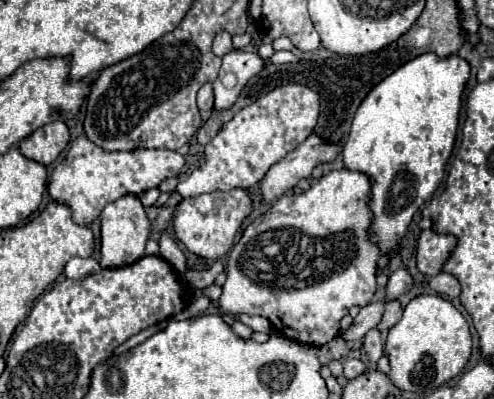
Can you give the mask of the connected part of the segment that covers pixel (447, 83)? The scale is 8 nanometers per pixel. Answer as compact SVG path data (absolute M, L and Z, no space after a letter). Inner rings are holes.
M429 52L403 64L381 84L377 84L355 112L347 142L343 146L343 164L347 170L367 174L371 180L371 196L367 204L373 214L373 220L369 224L369 240L381 250L381 256L377 260L377 274L389 264L391 254L399 248L401 238L405 236L413 220L413 214L425 200L433 196L433 192L437 190L439 182L445 176L445 164L455 144L461 94L467 78L469 78L467 60L459 56L449 56L441 60Z

